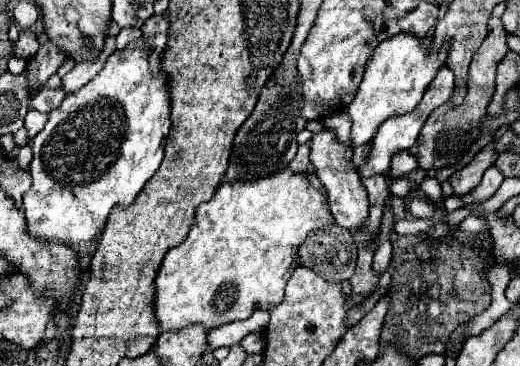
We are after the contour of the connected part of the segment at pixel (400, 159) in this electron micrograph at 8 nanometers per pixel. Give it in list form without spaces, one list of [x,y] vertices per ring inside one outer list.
[[[403,150],[401,154],[395,154],[395,156],[393,156],[389,178],[397,180],[397,178],[401,178],[403,174],[407,174],[407,172],[411,172],[411,170],[417,170],[417,160],[415,160],[409,152]]]

